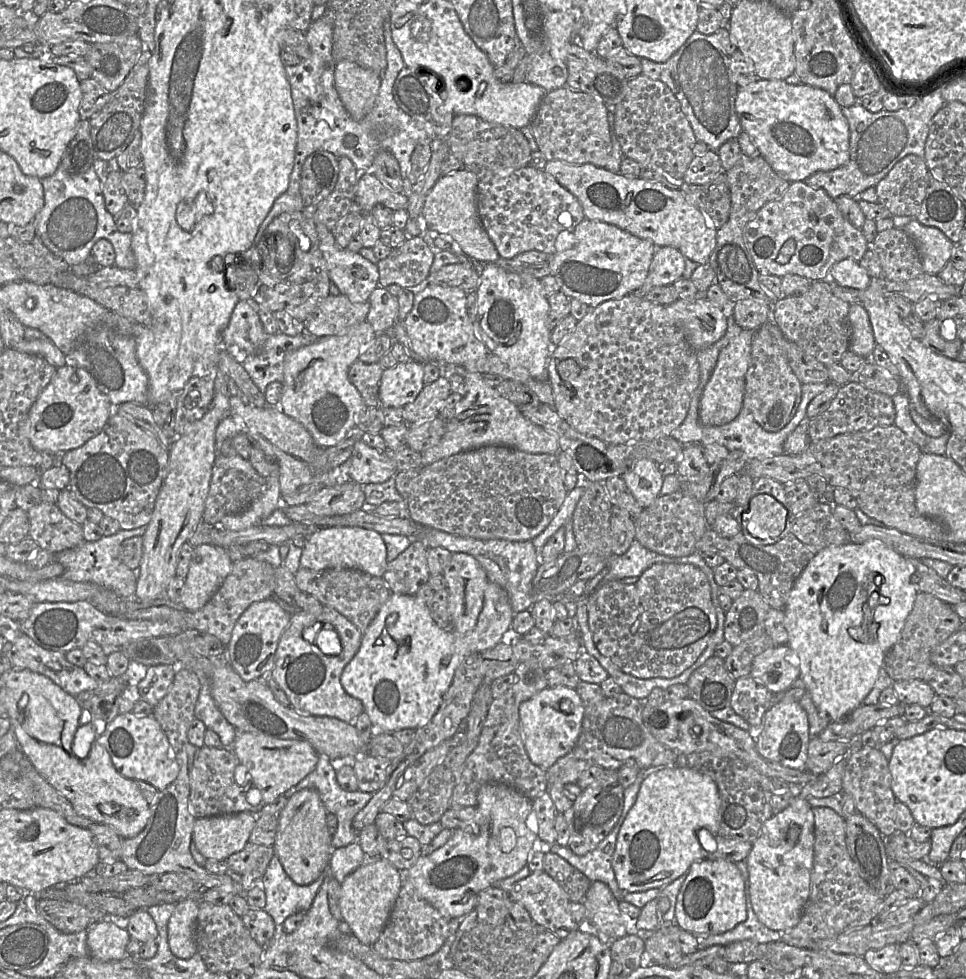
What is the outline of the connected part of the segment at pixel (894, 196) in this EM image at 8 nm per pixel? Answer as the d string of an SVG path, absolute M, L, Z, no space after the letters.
M908 154L875 186L878 203L888 209L892 216L915 218L928 184L926 161L917 155Z

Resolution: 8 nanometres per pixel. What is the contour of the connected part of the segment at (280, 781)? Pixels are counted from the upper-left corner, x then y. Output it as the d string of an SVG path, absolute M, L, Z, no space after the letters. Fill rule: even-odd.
M237 730L230 748L237 759L235 779L239 785L252 784L261 793L262 804L273 802L280 795L289 793L305 776L315 768L318 752L313 746L298 739L279 739L259 736Z

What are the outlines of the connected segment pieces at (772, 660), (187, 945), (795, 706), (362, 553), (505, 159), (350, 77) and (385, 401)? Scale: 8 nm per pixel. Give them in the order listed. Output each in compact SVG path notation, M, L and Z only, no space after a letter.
M776 645L755 657L749 676L773 694L785 693L800 677L798 659L788 645Z
M185 899L175 904L168 922L168 943L171 952L180 959L190 959L197 953L195 926L199 901Z
M784 694L780 701L772 704L766 711L763 723L759 729L756 729L754 736L757 750L763 758L785 767L806 771L811 735L807 713L799 702L786 699Z
M320 527L307 540L302 549L300 567L314 571L347 567L381 577L387 566L387 549L380 533L362 527Z
M459 114L454 117L446 141L450 153L462 159L464 168L476 175L490 169L526 167L532 153L528 140L519 129L488 122L472 114Z
M349 60L336 63L334 85L338 96L355 120L363 119L372 109L381 84L381 76Z
M408 361L384 369L379 383L380 407L398 408L413 402L424 387L423 365Z

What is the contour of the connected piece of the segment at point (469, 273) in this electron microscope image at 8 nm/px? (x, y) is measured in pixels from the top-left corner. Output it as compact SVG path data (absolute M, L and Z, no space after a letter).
M468 262L449 264L443 266L435 273L430 273L427 278L429 284L439 284L460 287L468 292L477 291L480 282L480 273L477 266Z

